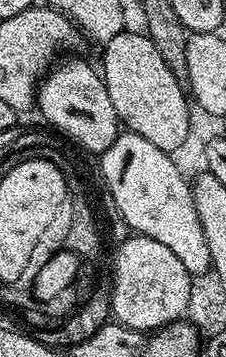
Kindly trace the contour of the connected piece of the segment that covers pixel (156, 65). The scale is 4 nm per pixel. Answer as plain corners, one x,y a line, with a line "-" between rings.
120,31
111,41
104,44
105,67
103,66
103,78
107,85
107,93
111,93
111,105
115,105
115,113
122,124
125,123
130,132
155,145
159,149
170,153
177,153
180,145
187,138
188,133
188,109
190,100
187,98
186,88
176,79
168,68
166,61
159,49
155,47
149,36
139,32

